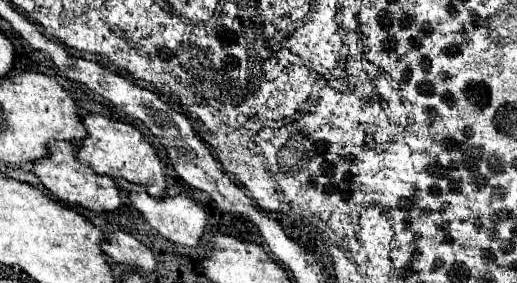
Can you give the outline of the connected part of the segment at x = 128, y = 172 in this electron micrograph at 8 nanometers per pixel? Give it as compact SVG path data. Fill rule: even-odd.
M84 115L82 123L86 127L86 137L82 139L76 155L80 163L92 167L96 173L120 177L128 183L142 185L148 195L160 199L166 193L166 179L162 173L162 161L156 155L156 149L144 139L144 135L130 123L112 121L102 115Z

